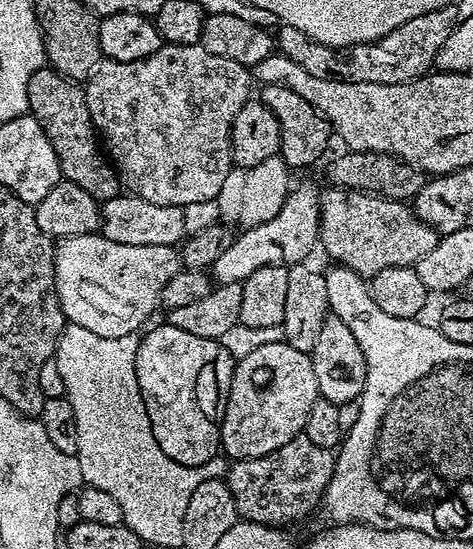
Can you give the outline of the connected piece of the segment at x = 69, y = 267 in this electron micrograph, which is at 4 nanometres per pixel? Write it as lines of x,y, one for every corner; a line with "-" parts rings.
102,233
82,234
81,236
69,236
68,238
60,238
55,242
55,291
59,297
59,303
63,309
63,317
72,326
80,326
81,328
89,328
89,332
97,332
97,336
129,336
136,333
140,328
139,325
154,312
160,309
163,289
165,284
169,284
173,276
177,276
181,270
181,254
176,247
158,246
157,244
145,244
138,246
137,244
117,244
117,240
109,240
104,238

